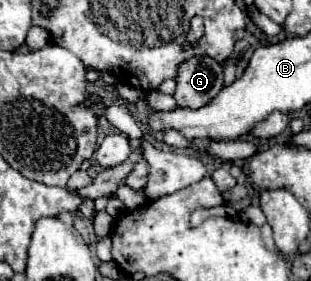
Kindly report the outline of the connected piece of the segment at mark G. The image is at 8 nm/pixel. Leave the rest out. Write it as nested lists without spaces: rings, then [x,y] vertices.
[[[207,56],[191,58],[181,64],[177,74],[175,102],[179,108],[203,108],[223,88],[223,66]]]

